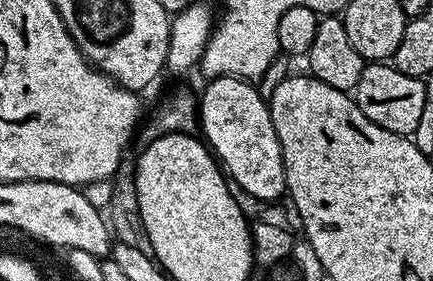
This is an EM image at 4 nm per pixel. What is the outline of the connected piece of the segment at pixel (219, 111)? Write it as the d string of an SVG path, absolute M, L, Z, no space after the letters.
M217 76L215 80L209 81L205 85L207 88L200 92L200 132L204 137L205 143L212 149L215 157L220 161L221 167L228 173L229 179L233 181L237 187L243 188L248 194L252 194L258 200L274 202L279 199L278 195L286 192L286 167L282 161L282 147L278 141L278 135L274 129L274 123L270 117L270 106L265 95L261 96L257 92L255 85L248 80L241 80L235 76Z

